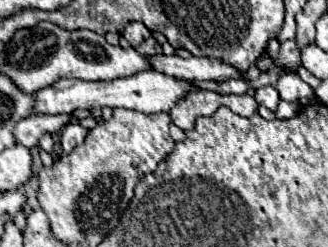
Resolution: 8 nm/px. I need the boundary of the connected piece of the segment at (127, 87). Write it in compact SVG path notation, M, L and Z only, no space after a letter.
M154 69L136 73L134 77L124 77L124 79L114 79L114 81L80 81L80 79L60 79L54 87L40 89L36 93L36 107L34 113L38 115L58 115L58 113L74 113L76 109L102 109L102 107L122 107L122 109L132 109L140 111L146 115L160 113L160 111L170 111L176 101L186 97L186 93L196 91L198 87L192 81L170 77L164 73L158 73Z

